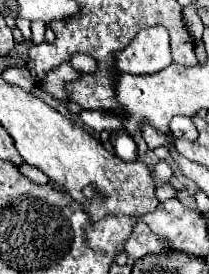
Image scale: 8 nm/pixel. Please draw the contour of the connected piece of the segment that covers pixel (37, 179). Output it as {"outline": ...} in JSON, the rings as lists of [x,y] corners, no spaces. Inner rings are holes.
{"outline":[[[23,163],[23,165],[19,165],[19,169],[21,169],[21,173],[23,173],[29,181],[33,181],[33,183],[37,183],[37,185],[45,185],[45,183],[49,183],[47,175],[43,175],[37,167],[31,167],[31,165]]]}

